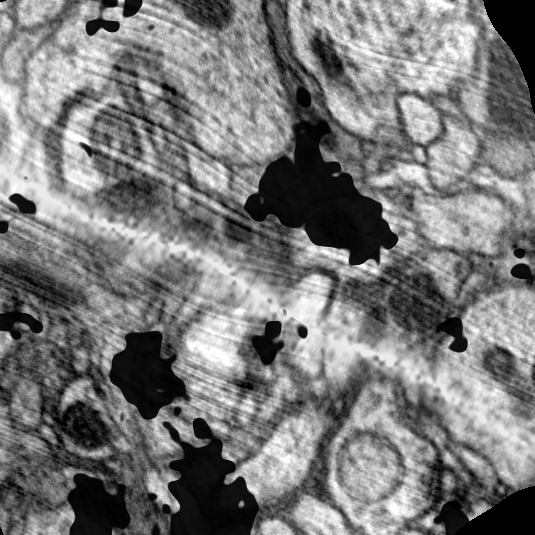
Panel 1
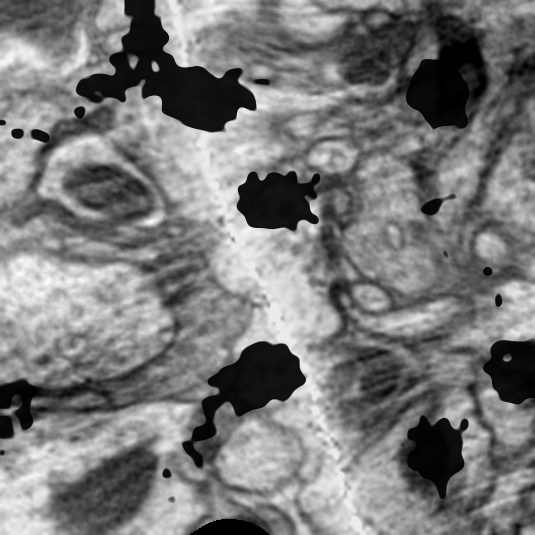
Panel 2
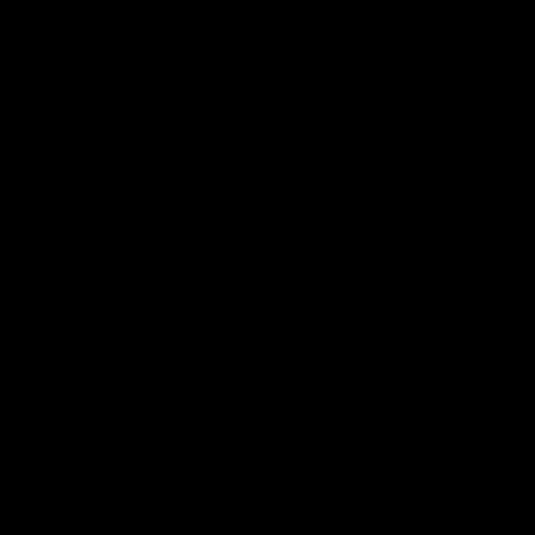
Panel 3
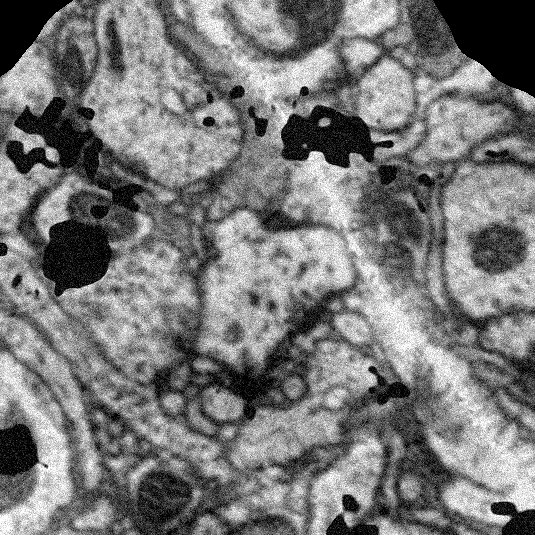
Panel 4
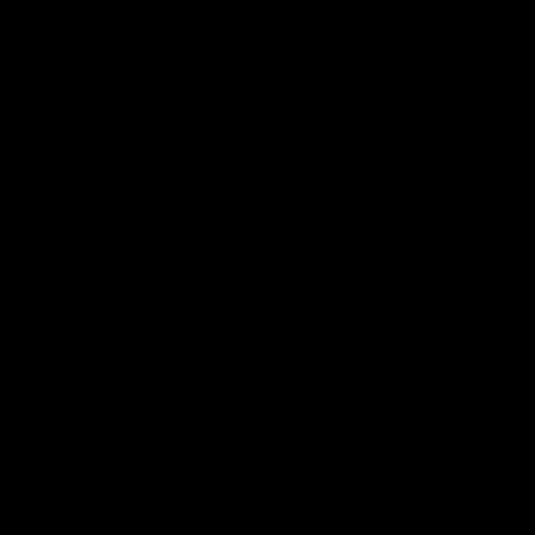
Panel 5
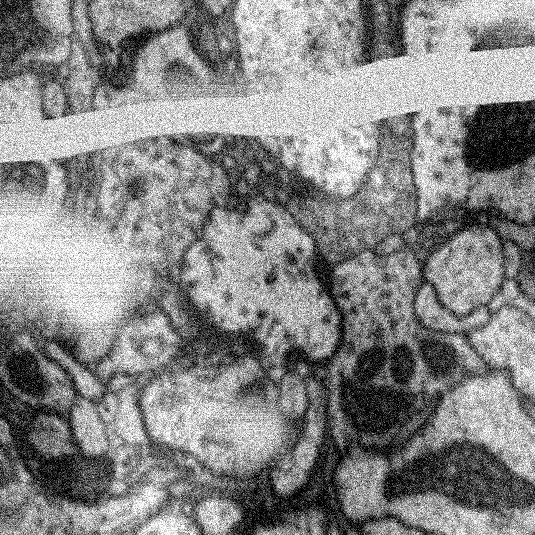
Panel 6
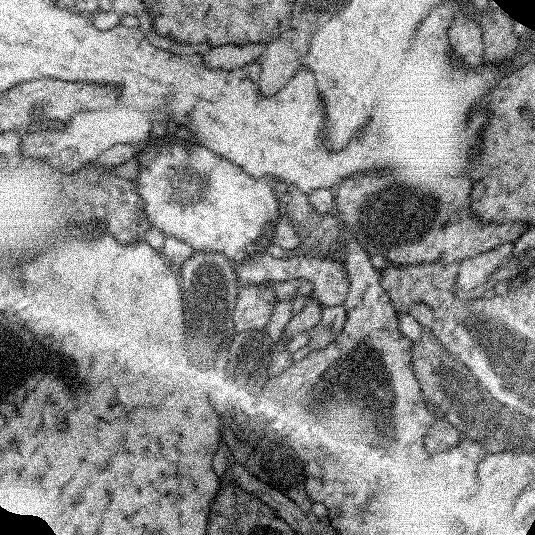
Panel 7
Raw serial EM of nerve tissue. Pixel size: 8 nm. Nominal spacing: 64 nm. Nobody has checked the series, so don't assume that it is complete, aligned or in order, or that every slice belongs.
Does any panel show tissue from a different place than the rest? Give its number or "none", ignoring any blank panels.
7

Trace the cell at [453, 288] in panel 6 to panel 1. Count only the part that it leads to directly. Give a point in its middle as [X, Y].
[451, 158]

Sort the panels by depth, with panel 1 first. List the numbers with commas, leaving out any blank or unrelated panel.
1, 4, 2, 6

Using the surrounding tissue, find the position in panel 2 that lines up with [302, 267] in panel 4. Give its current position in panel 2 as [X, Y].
[296, 301]

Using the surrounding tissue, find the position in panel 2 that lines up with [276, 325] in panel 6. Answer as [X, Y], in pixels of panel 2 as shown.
[312, 269]

